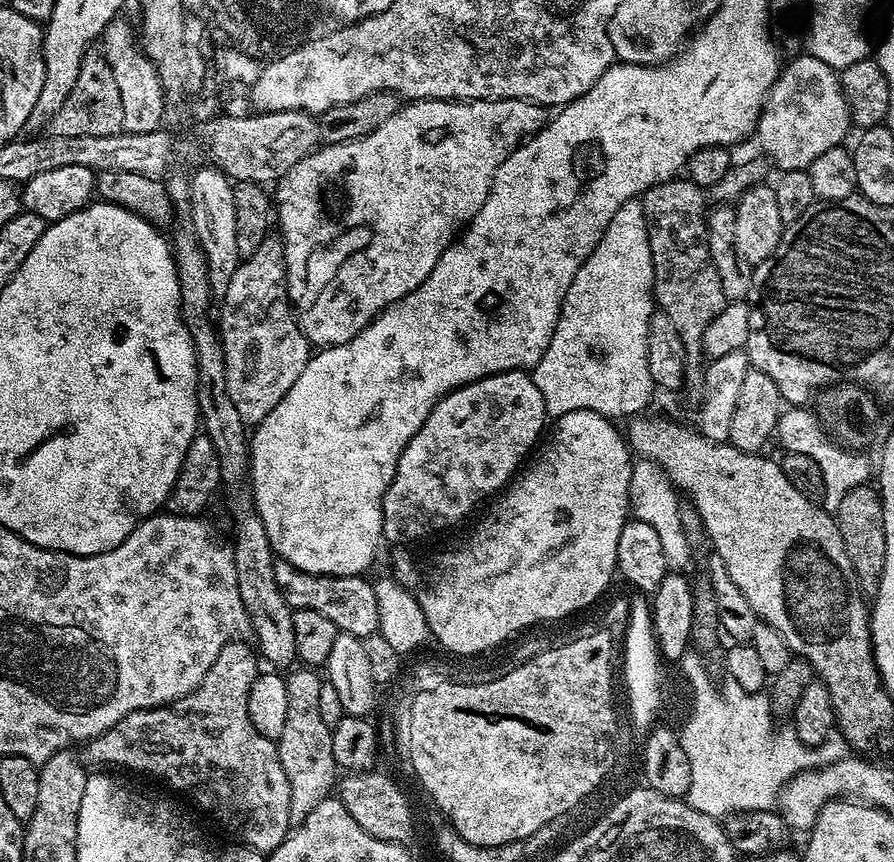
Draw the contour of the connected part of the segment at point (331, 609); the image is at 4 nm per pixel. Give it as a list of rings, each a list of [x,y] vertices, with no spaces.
[[[277,559],[274,566],[274,582],[278,582],[278,590],[282,598],[292,609],[318,610],[325,618],[330,618],[334,626],[351,636],[374,635],[378,632],[378,600],[374,598],[373,581],[358,576],[319,576],[298,570],[290,562]]]

